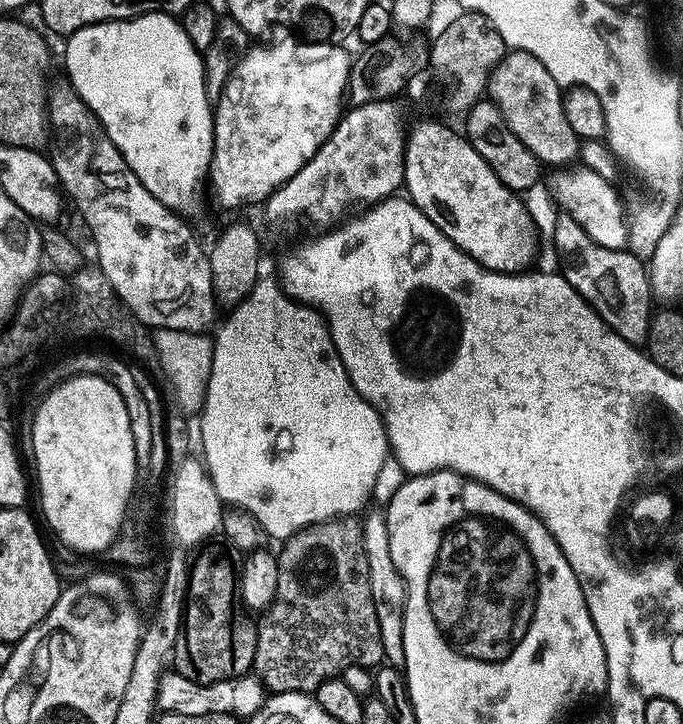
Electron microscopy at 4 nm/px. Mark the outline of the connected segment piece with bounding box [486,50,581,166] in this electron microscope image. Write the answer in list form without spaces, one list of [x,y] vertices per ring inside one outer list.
[[[519,50],[505,51],[504,57],[492,67],[492,73],[488,76],[486,96],[498,106],[502,118],[506,118],[506,126],[518,134],[522,146],[526,146],[526,150],[538,157],[543,165],[564,166],[577,157],[581,139],[574,134],[574,130],[570,130],[570,122],[566,122],[566,114],[562,110],[562,86],[550,78],[550,68],[544,65],[540,56],[531,56]]]

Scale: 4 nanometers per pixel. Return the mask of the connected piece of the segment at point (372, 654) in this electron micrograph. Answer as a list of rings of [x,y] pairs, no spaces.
[[[351,515],[339,518],[324,520],[319,524],[312,524],[308,528],[298,530],[290,539],[283,541],[278,552],[278,590],[276,597],[272,599],[272,604],[263,613],[264,617],[259,617],[256,629],[256,653],[254,654],[254,672],[264,683],[265,689],[269,693],[278,692],[306,692],[315,693],[322,682],[339,677],[346,670],[346,666],[361,664],[369,670],[375,669],[384,660],[382,650],[382,638],[378,630],[378,614],[376,613],[376,603],[370,594],[370,566],[367,562],[366,550],[364,549],[364,530],[359,519]]]

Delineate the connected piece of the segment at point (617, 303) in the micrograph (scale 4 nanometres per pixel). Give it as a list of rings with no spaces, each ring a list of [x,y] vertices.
[[[563,214],[557,217],[552,224],[552,244],[560,255],[559,267],[566,282],[570,282],[570,286],[574,286],[578,294],[582,294],[585,302],[623,340],[637,346],[643,345],[647,341],[654,315],[652,281],[648,279],[645,261],[635,256],[631,250],[610,250],[606,246],[598,246],[598,242],[594,242],[594,238],[590,238],[586,230],[582,230],[582,226],[574,222],[574,218]]]

